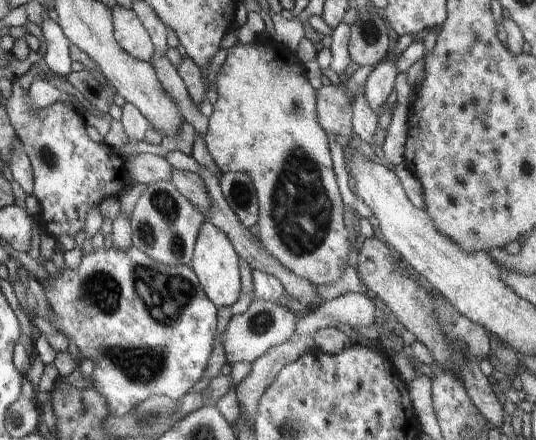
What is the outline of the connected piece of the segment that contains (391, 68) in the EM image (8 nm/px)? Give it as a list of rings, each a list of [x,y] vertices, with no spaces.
[[[396,56],[388,58],[388,60],[374,66],[374,70],[368,74],[368,79],[363,86],[368,106],[376,118],[380,118],[382,115],[380,110],[394,90],[395,79],[398,75],[396,58]]]

